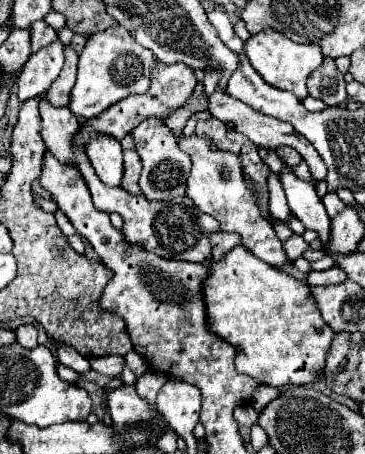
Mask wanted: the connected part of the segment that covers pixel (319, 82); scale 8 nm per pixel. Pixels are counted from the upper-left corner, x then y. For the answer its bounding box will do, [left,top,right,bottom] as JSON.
[308,57,346,105]

